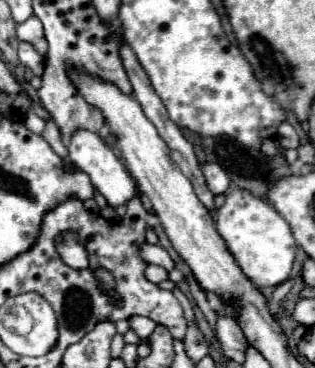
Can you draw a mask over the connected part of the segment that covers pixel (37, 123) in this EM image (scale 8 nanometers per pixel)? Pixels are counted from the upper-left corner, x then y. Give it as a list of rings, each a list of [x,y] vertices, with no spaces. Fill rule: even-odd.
[[[31,109],[24,114],[23,120],[24,125],[32,132],[37,134],[43,133],[46,122],[37,116]]]

